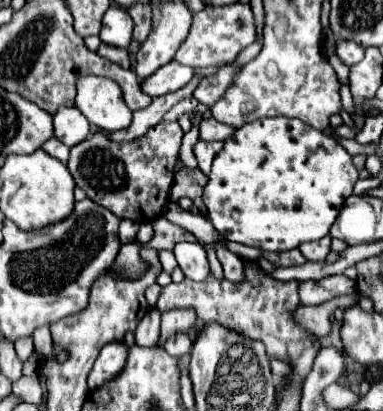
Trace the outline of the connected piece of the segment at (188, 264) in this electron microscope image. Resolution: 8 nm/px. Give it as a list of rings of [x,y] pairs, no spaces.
[[[177,242],[173,252],[179,262],[179,268],[187,278],[203,280],[209,274],[207,254],[199,242]]]

